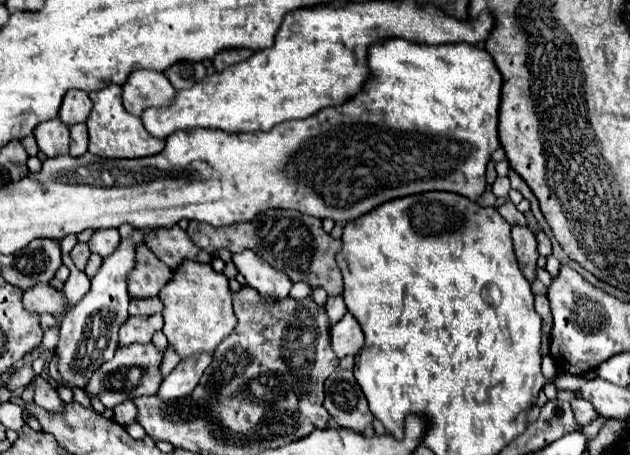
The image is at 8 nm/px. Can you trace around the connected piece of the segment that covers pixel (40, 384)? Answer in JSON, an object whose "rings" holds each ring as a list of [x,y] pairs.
{"rings":[[[34,376],[32,380],[32,386],[34,386],[34,402],[50,412],[56,412],[64,402],[58,398],[56,390],[50,386],[50,382],[42,376]]]}

